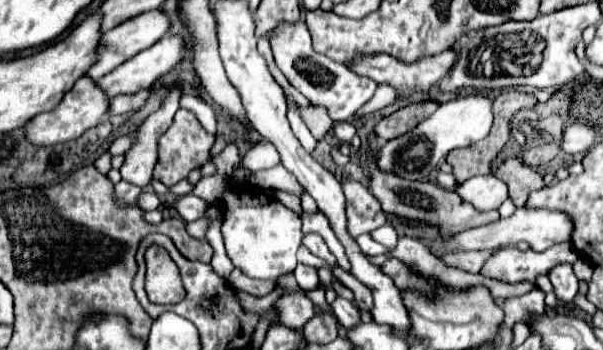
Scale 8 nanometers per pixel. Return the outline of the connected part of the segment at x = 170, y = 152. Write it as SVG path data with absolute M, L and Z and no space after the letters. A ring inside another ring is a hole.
M179 109L175 113L175 119L173 119L173 125L159 137L157 141L157 153L159 153L159 159L157 159L157 165L153 170L153 177L157 181L161 181L163 185L171 187L175 185L177 181L185 179L189 175L191 169L203 165L207 159L209 159L209 149L211 145L215 143L215 135L209 135L201 123L197 121L197 117L191 113L191 111L185 111L185 109Z

